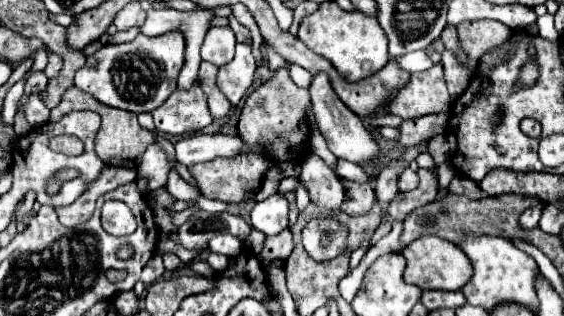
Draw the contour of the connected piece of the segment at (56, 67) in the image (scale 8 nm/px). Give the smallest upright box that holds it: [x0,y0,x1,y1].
[43,53,63,77]

